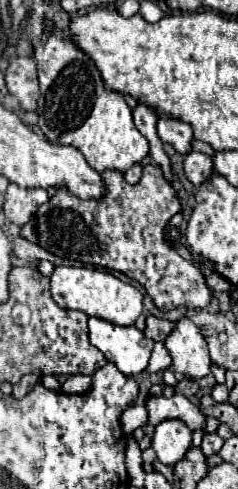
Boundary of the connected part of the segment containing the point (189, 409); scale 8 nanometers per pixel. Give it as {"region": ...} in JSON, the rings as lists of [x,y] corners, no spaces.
{"region":[[[174,394],[172,398],[166,396],[146,396],[146,410],[148,410],[148,424],[158,426],[164,420],[178,418],[186,422],[190,430],[202,430],[204,428],[204,414],[198,406],[194,406],[186,396]]]}

